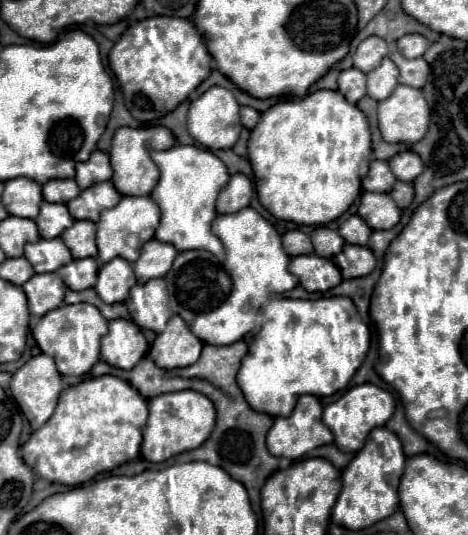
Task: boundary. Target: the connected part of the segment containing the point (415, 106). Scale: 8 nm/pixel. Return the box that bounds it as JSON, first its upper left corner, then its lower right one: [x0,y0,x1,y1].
[379,85,429,145]

